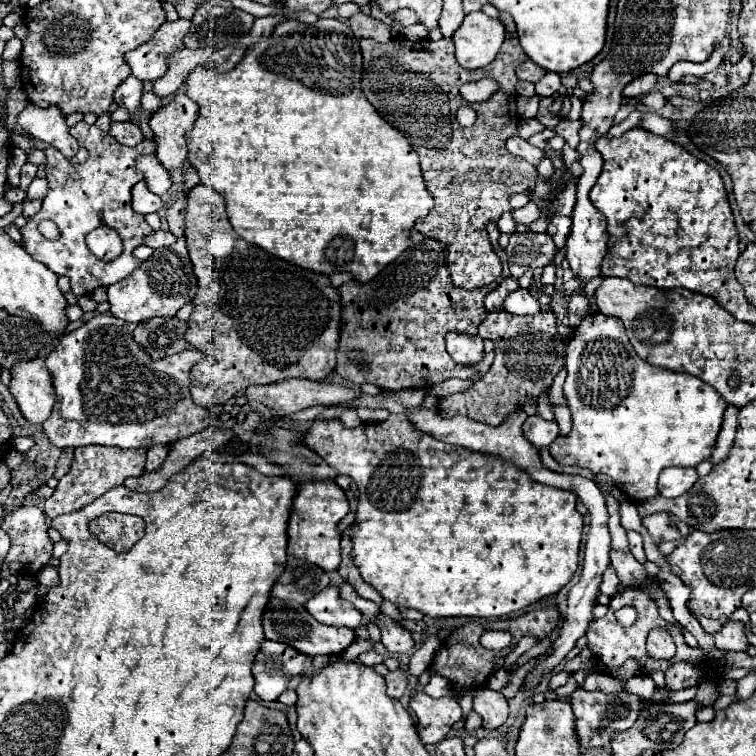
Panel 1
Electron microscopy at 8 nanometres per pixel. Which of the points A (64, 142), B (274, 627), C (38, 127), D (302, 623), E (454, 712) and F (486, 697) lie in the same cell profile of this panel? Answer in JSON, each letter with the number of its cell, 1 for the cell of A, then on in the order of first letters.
{"A":1,"B":2,"C":1,"D":2,"E":3,"F":4}

